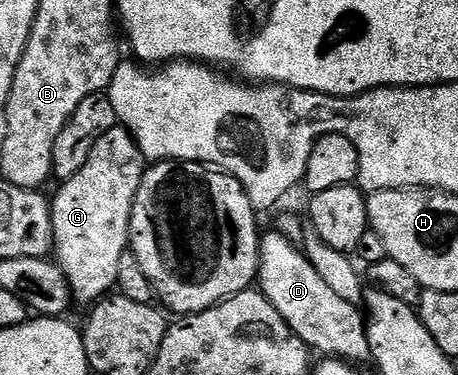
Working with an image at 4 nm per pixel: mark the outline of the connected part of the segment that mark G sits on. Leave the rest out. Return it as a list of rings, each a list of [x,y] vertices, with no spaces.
[[[117,127],[106,131],[98,143],[94,143],[94,151],[90,151],[90,159],[82,166],[82,171],[59,186],[56,198],[51,198],[52,207],[52,243],[54,260],[66,275],[72,296],[85,307],[109,296],[117,288],[119,263],[124,253],[129,252],[128,224],[130,211],[134,203],[134,195],[138,195],[138,183],[142,183],[142,175],[146,162],[138,143],[128,134],[127,129]]]

